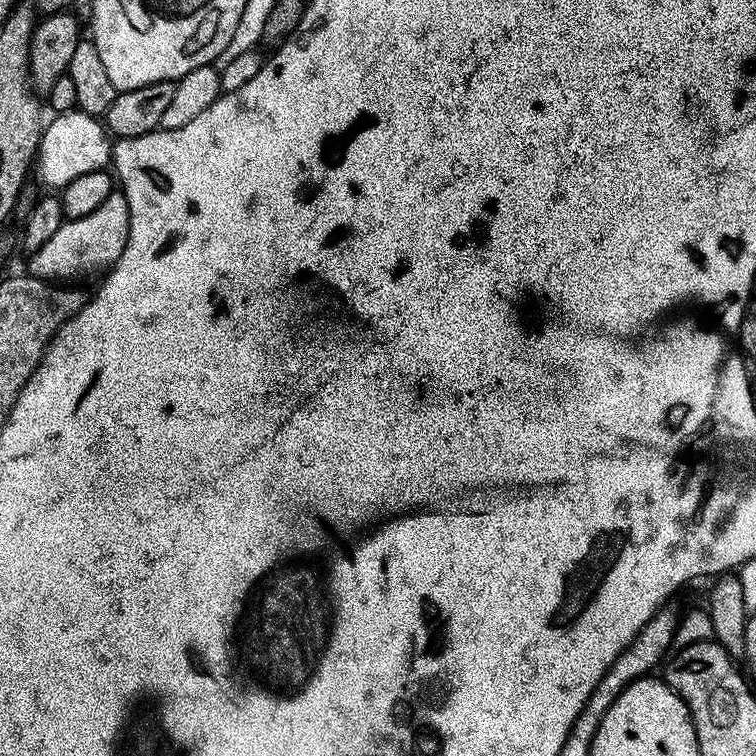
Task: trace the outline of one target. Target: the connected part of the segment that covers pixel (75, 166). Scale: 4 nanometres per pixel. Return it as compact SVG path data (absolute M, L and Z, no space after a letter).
M79 110L61 112L43 125L40 146L34 159L34 176L45 184L48 190L63 190L74 178L82 174L98 172L109 167L112 158L110 136L97 117Z

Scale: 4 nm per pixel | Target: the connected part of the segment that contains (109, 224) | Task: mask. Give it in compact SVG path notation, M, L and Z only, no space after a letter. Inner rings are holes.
M114 190L86 218L65 219L64 224L37 252L31 253L27 271L41 280L49 282L80 282L83 276L92 276L95 272L103 273L118 262L122 250L128 241L130 230L130 206L123 192ZM68 280L68 281L64 281Z

